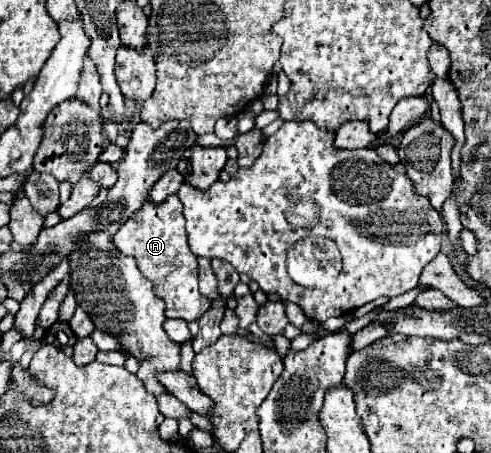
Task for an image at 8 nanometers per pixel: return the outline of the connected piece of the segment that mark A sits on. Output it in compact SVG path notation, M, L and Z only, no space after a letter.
M177 194L167 196L163 204L145 202L113 236L113 244L119 252L133 256L137 266L145 278L155 284L157 296L163 298L167 304L165 316L167 318L181 318L181 320L199 320L209 308L211 302L199 294L197 290L197 256L189 250L187 232L185 232L185 218L183 218L183 204Z

